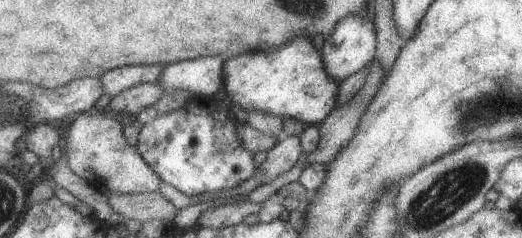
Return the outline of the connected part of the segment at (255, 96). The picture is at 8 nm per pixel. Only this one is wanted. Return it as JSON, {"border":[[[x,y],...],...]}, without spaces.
{"border":[[[297,37],[274,51],[256,51],[228,58],[225,87],[228,97],[247,112],[265,111],[320,127],[339,106],[341,82],[328,74],[324,53],[317,49],[313,39]]]}

